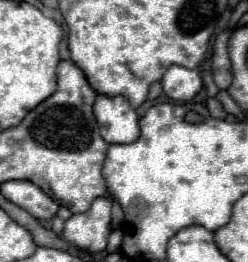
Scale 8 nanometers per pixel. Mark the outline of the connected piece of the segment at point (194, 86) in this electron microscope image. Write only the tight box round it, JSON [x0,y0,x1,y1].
[162,66,202,102]

